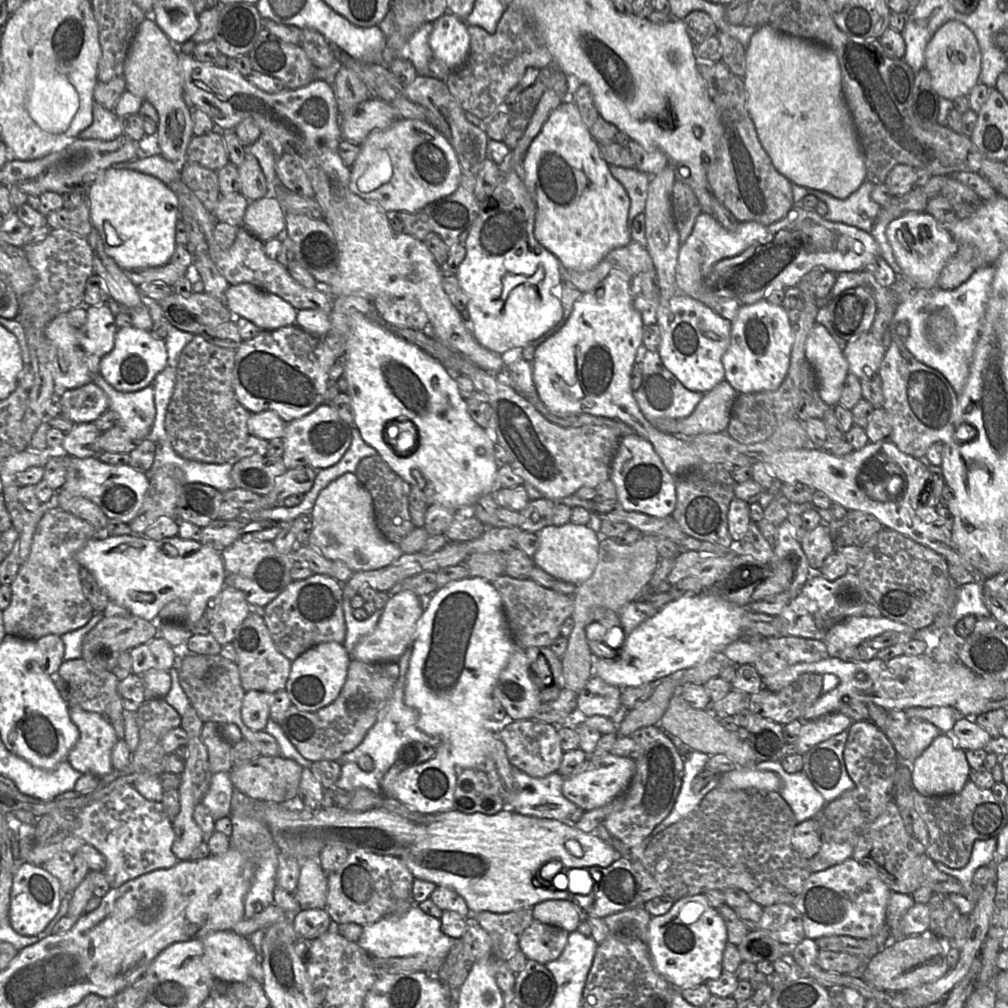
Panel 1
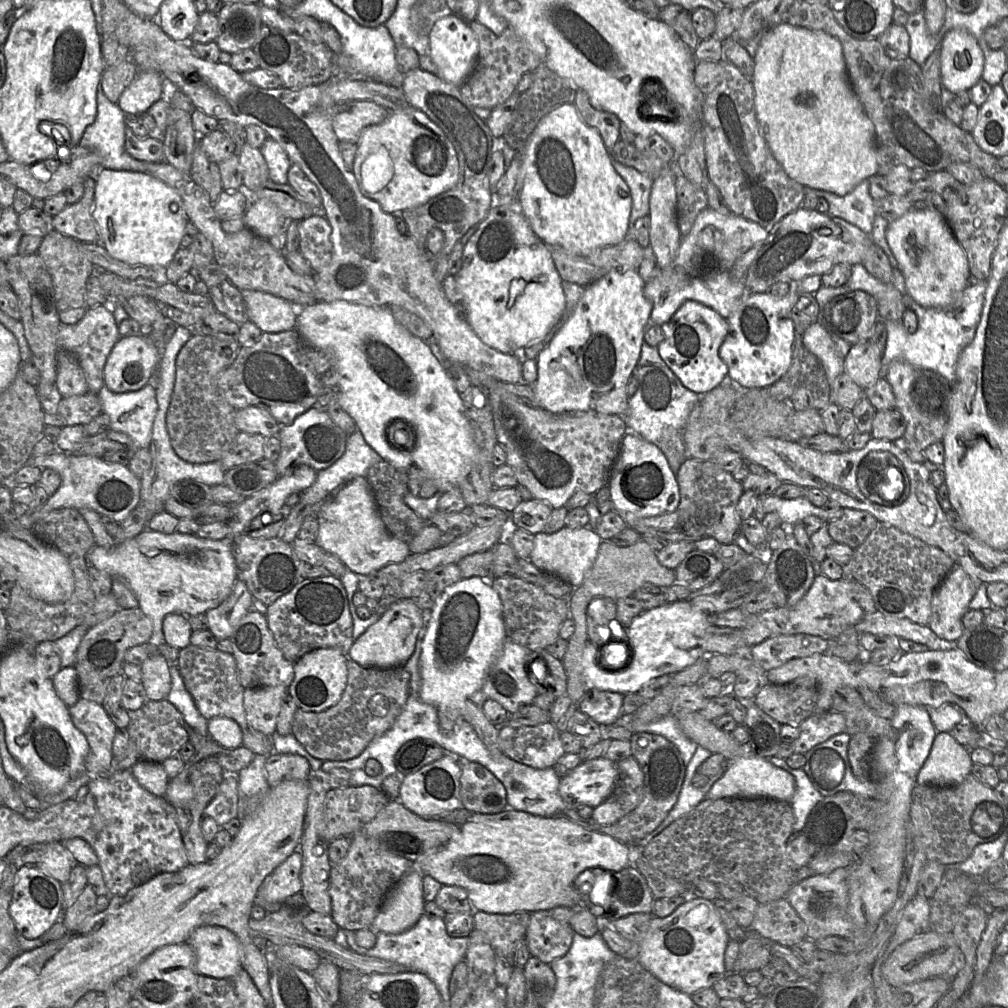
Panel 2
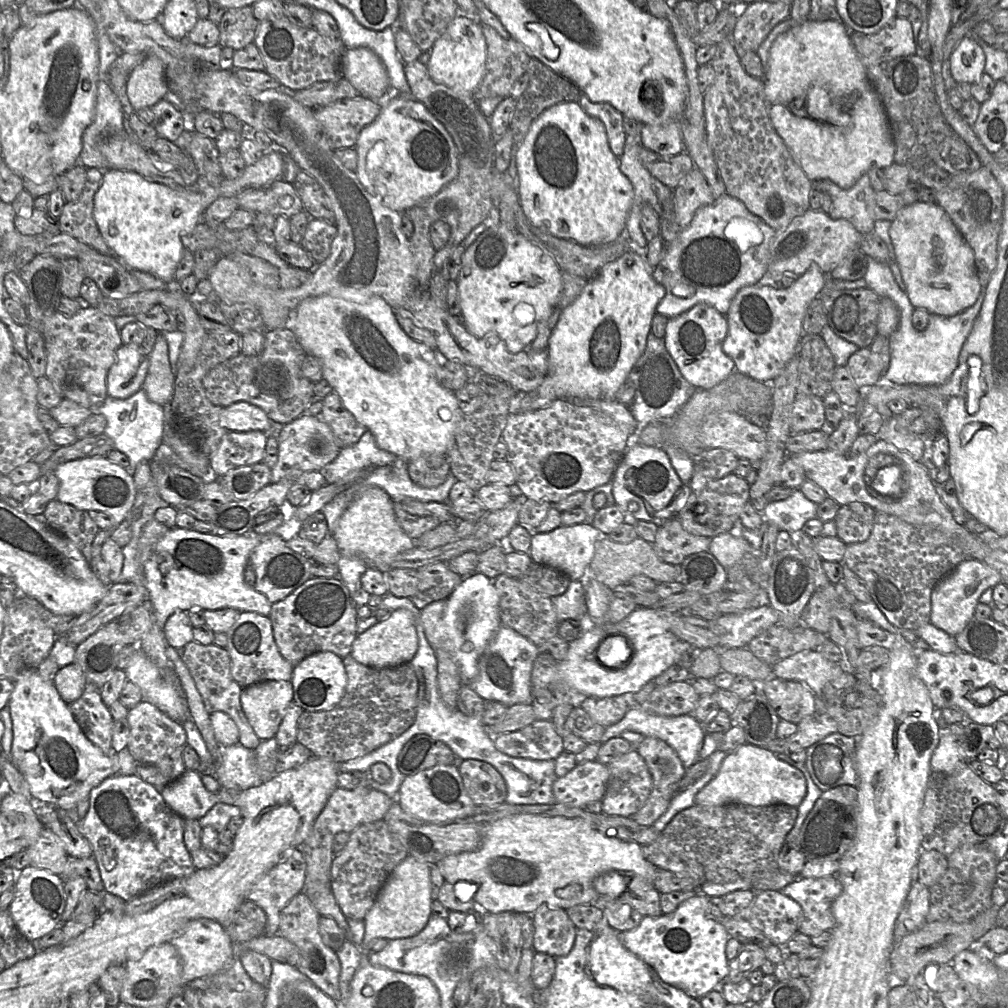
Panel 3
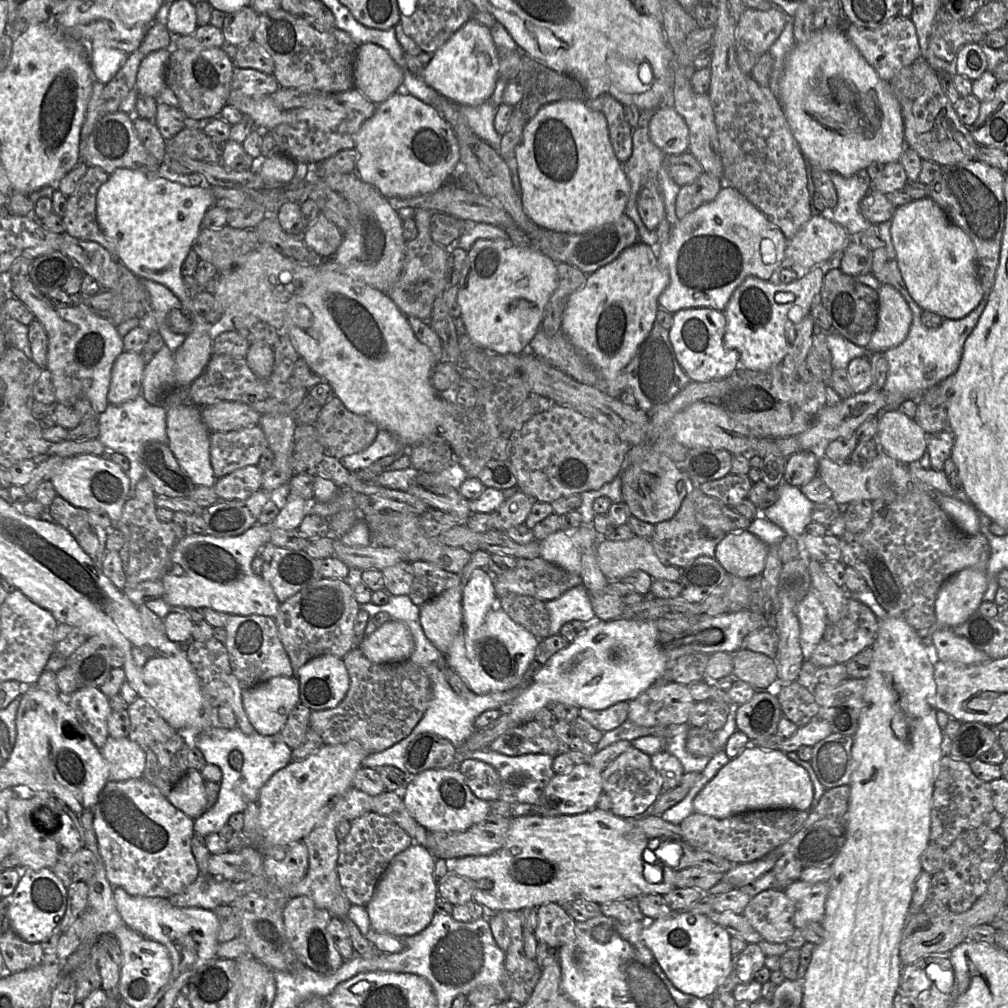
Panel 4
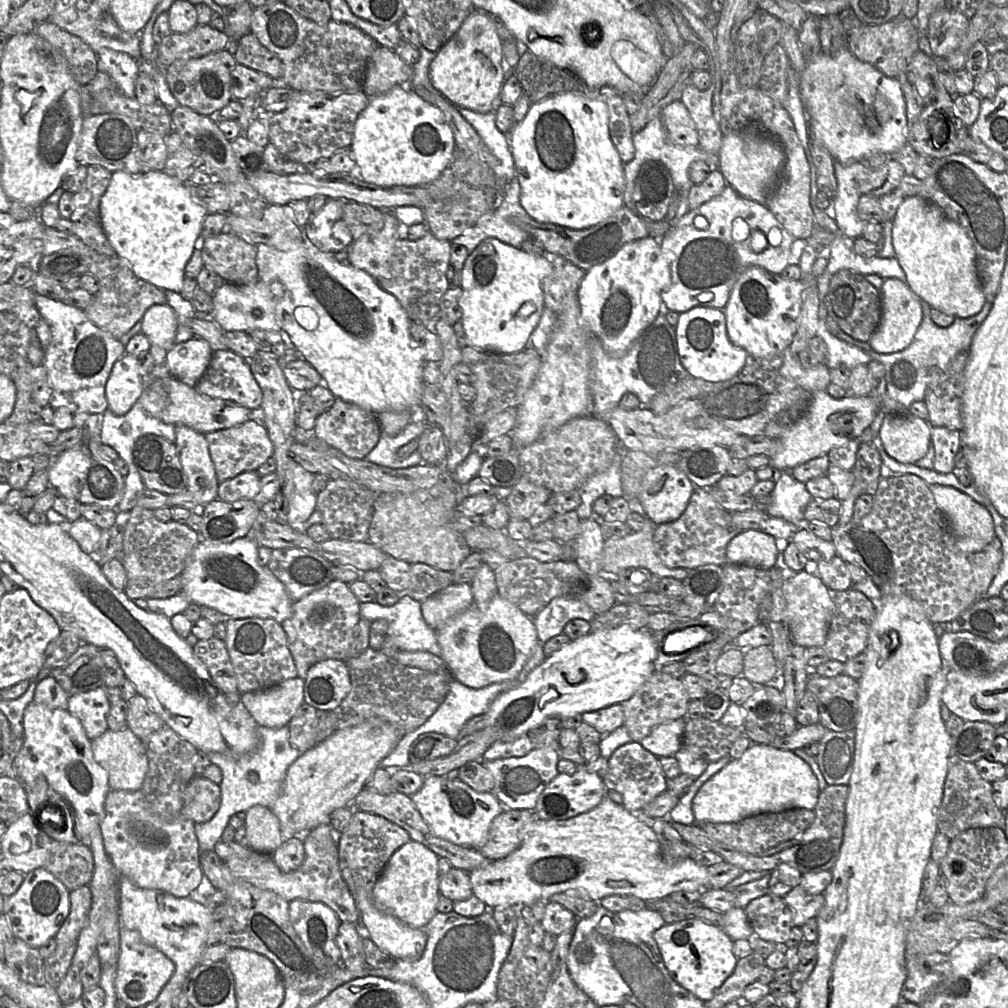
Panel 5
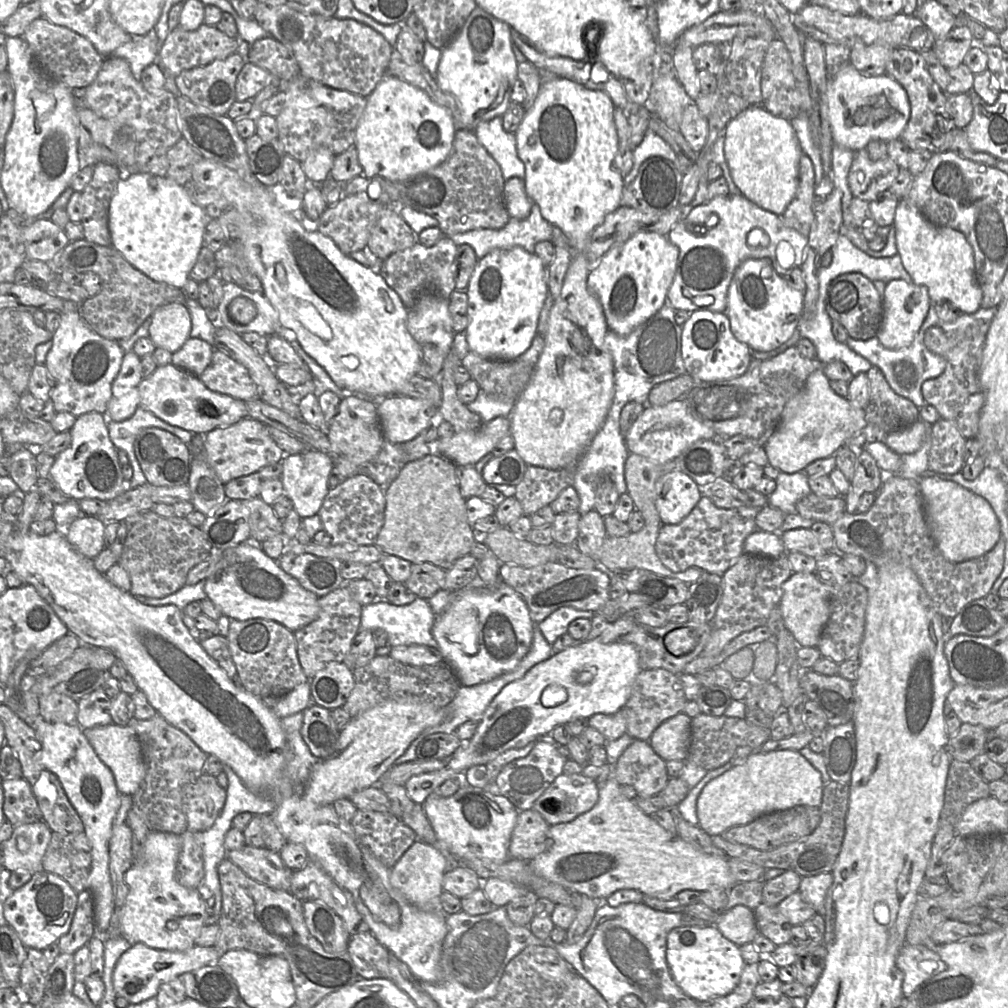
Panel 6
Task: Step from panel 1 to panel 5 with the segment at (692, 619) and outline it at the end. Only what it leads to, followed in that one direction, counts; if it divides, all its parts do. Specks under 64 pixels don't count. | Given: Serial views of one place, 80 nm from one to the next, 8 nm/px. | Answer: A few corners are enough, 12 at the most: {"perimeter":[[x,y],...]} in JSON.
{"perimeter":[[648,628],[588,633],[487,711],[496,740],[621,704],[656,669]]}

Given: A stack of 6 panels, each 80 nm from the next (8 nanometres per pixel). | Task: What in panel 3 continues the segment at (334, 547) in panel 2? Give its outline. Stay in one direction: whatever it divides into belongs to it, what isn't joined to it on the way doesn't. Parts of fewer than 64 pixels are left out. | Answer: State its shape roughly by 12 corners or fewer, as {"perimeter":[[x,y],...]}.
{"perimeter":[[363,490],[333,533],[343,556],[369,563],[415,546],[394,502]]}

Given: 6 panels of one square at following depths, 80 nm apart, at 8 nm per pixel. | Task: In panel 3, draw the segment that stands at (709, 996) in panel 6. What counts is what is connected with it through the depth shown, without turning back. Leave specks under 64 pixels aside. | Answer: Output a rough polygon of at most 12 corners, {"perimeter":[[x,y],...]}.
{"perimeter":[[698,893],[619,933],[698,1000],[730,971],[731,937]]}

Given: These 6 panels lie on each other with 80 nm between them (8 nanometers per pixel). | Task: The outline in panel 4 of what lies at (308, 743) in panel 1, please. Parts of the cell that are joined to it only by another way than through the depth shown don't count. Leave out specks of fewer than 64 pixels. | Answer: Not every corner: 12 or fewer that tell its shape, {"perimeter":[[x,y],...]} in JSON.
{"perimeter":[[354,647],[350,685],[311,711],[323,745],[369,754],[407,737],[432,699],[411,661],[374,663]]}

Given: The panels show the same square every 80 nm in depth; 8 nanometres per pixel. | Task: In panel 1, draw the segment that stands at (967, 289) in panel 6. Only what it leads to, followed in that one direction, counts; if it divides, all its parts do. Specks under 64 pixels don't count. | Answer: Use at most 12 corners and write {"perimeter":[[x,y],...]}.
{"perimeter":[[926,211],[894,219],[886,236],[904,278],[938,287],[959,246]]}

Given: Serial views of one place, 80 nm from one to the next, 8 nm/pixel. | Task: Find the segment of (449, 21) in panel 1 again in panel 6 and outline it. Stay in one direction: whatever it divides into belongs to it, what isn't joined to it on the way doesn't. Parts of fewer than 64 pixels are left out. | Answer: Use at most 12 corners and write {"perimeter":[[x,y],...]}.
{"perimeter":[[477,7],[434,79],[474,131],[518,79],[510,26]]}

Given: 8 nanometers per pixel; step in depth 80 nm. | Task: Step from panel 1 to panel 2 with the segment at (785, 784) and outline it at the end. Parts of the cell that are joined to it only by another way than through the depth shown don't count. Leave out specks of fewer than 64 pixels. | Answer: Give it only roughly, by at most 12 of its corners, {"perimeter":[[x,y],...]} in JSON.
{"perimeter":[[785,759],[768,760],[792,774],[796,789],[789,801],[793,832],[805,828],[812,809],[823,799],[803,768],[791,768]]}

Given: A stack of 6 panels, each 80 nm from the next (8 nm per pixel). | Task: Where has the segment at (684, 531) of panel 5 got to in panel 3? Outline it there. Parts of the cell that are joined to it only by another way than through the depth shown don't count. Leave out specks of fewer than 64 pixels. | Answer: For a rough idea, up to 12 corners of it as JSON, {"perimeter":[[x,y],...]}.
{"perimeter":[[673,517],[652,545],[663,562],[681,565],[709,552],[711,539],[687,532]]}

